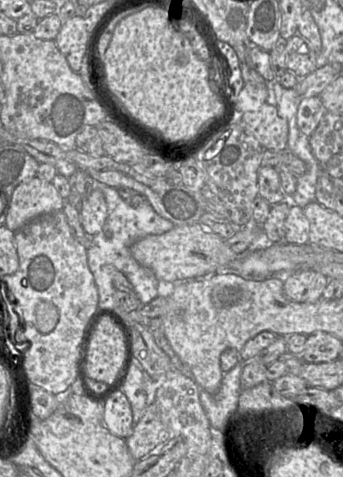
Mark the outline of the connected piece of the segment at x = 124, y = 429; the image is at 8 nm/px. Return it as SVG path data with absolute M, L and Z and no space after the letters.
M123 390L113 393L103 406L103 421L108 430L115 436L128 438L133 432L134 419Z

